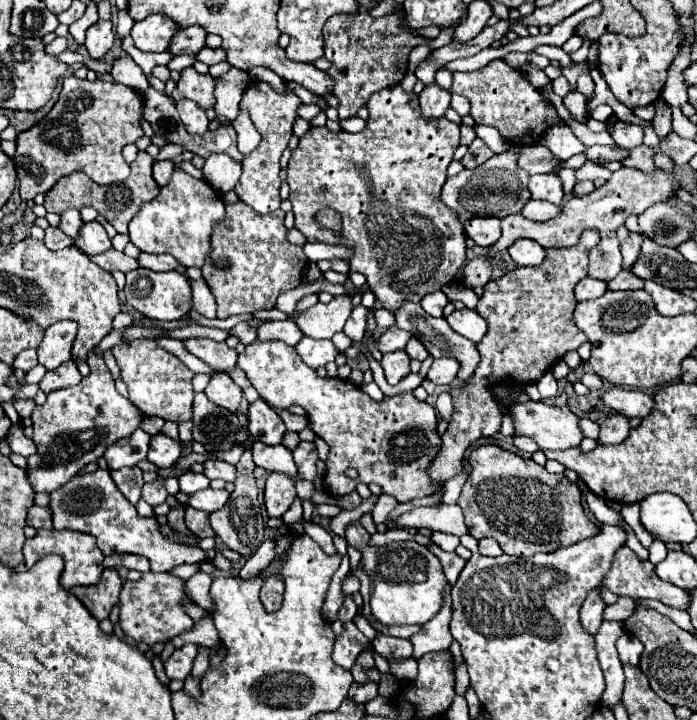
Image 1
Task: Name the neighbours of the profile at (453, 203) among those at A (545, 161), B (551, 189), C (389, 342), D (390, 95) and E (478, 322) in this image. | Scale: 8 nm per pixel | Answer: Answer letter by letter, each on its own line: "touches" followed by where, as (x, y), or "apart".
A: touches (516, 163)
B: touches (527, 187)
C: apart
D: touches (446, 205)
E: apart

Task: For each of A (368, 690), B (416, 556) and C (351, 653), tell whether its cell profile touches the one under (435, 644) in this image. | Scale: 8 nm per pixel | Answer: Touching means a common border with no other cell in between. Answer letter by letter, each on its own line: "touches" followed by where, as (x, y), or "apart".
A: apart
B: touches (440, 607)
C: apart

